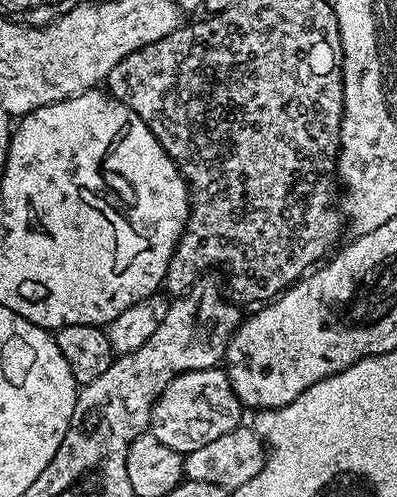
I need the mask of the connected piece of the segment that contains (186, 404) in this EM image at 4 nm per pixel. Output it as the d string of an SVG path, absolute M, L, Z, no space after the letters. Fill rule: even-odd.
M221 366L203 371L185 371L183 375L175 375L162 396L155 401L154 408L150 410L148 431L156 437L156 441L160 441L160 445L168 445L168 449L173 451L189 453L243 426L242 414L242 403Z

